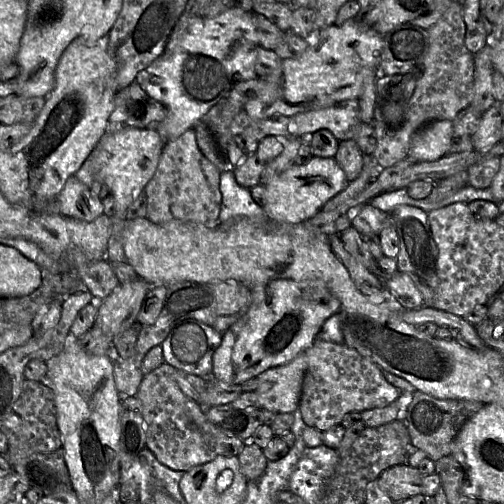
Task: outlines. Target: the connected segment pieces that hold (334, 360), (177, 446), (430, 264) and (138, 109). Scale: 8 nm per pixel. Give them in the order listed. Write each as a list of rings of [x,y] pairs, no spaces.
[[[317,339],[305,350],[307,357],[307,370],[304,375],[299,410],[306,426],[320,431],[326,431],[334,425],[339,425],[343,417],[351,412],[359,414],[374,408],[383,408],[398,401],[402,393],[399,389],[388,383],[383,370],[361,356],[356,350],[349,348],[346,344],[337,344],[322,339]]]
[[[162,363],[144,375],[135,395],[142,403],[146,447],[159,462],[172,470],[183,472],[218,456],[237,457],[245,442],[226,434],[219,425],[207,419],[205,409],[180,390],[175,370],[171,365]]]
[[[399,205],[390,213],[390,218],[398,236],[397,269],[410,276],[422,294],[424,306],[431,307],[439,284],[437,275],[438,247],[431,233],[428,215],[420,208]]]
[[[137,82],[122,89],[121,93],[126,105],[127,126],[145,129],[166,117],[167,108],[150,97]]]

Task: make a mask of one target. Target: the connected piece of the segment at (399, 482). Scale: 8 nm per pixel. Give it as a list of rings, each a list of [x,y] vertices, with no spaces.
[[[406,463],[395,465],[383,471],[378,477],[380,488],[395,502],[422,493],[422,475],[417,468]]]

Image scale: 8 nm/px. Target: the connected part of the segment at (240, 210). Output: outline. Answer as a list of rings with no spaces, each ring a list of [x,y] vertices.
[[[233,168],[221,171],[219,188],[222,195],[219,226],[229,228],[236,218],[265,216],[263,207],[253,200],[250,189],[237,183]]]

